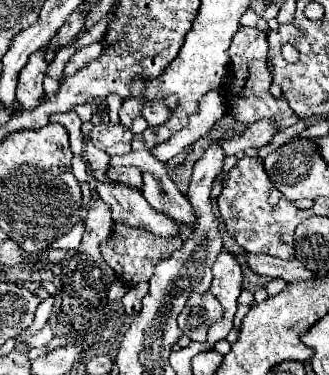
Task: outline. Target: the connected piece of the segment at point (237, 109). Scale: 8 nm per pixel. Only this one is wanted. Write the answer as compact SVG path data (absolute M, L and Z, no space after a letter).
M240 27L240 31L234 35L232 45L230 45L230 77L228 77L228 85L224 87L226 107L228 107L228 113L234 115L236 121L244 125L270 117L278 123L278 127L286 129L298 123L300 117L294 115L294 111L290 111L290 105L286 103L284 97L276 99L270 95L272 77L266 71L266 55L268 55L266 33L252 27Z

